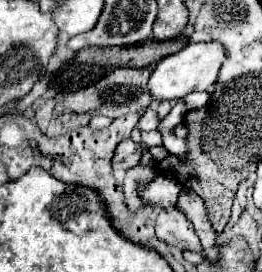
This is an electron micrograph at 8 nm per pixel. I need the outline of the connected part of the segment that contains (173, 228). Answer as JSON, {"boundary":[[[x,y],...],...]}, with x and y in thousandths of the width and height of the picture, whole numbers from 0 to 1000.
{"boundary":[[[676,765],[607,779],[599,824],[592,824],[592,860],[607,882],[622,882],[645,904],[676,904],[691,919],[737,919],[752,934],[775,926],[767,890],[744,860],[729,816]]]}

